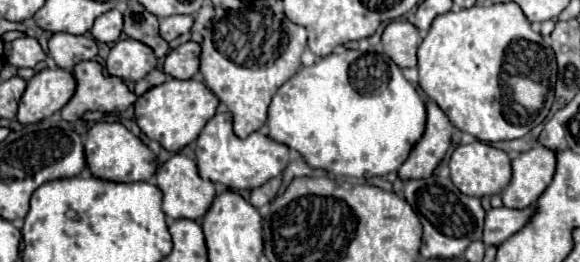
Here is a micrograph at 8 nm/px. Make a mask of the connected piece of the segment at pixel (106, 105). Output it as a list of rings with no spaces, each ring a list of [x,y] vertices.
[[[82,61],[76,65],[74,77],[78,87],[74,97],[60,111],[64,121],[76,121],[86,111],[122,113],[136,101],[136,95],[124,85],[124,81],[118,77],[106,77],[102,65],[96,61]]]

